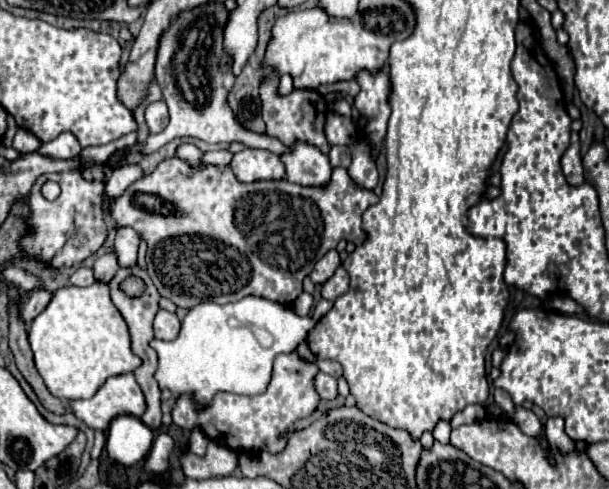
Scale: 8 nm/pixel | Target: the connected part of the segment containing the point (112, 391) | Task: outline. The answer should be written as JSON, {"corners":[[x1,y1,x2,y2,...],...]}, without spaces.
{"corners":[[120,374,108,378,92,398,72,400,70,410,88,428,106,430,110,426,110,420,116,416,142,416,146,402,134,374]]}

